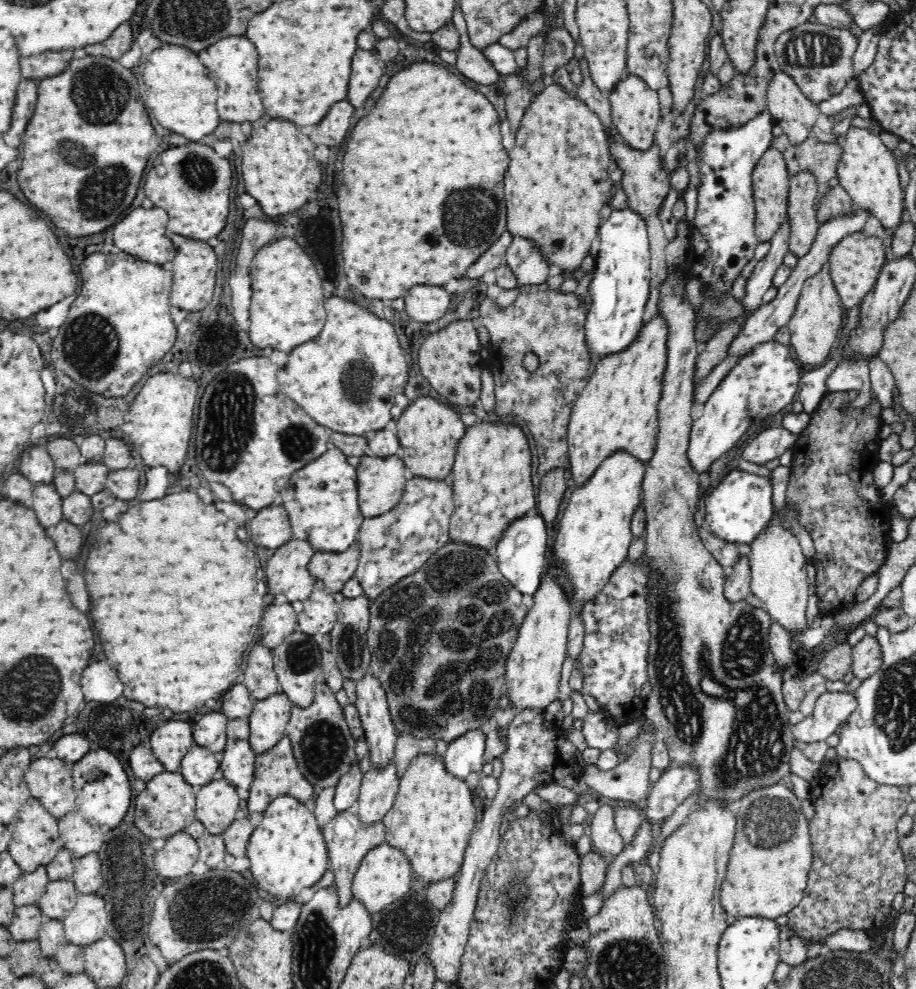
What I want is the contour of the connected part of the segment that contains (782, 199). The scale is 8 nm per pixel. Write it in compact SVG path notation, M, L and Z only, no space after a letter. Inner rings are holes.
M770 148L764 152L764 155L758 160L758 165L753 173L752 192L755 201L755 231L757 239L760 243L769 242L786 221L789 198L789 173L782 152L774 148Z

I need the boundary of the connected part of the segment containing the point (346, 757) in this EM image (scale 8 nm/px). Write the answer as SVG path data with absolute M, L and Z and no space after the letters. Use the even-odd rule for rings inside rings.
M320 681L315 688L315 697L306 708L293 705L290 720L286 725L286 736L291 740L293 754L306 780L317 789L333 787L350 770L357 760L354 753L355 738L345 721L334 692Z

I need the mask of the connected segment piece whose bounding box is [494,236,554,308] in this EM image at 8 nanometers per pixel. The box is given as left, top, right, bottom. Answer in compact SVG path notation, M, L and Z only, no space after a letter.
M513 236L510 246L506 249L504 263L514 273L517 286L507 291L501 291L494 300L496 306L506 308L514 304L518 294L526 286L540 285L546 282L554 270L540 249L532 242L522 236Z

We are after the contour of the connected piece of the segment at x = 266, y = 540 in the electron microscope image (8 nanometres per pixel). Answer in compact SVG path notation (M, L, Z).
M270 506L264 508L252 518L248 532L250 538L266 548L280 548L292 538L289 516L282 506Z

